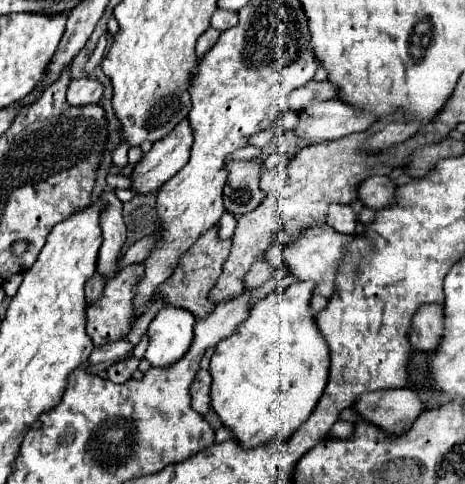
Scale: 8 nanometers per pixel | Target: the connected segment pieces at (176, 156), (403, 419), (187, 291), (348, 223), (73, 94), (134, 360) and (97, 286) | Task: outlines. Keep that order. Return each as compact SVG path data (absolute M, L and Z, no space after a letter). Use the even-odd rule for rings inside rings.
M188 119L178 123L168 137L156 141L150 153L144 155L136 169L132 171L134 191L142 195L152 193L160 189L170 177L174 177L188 161L192 141L194 133Z
M388 389L360 395L354 409L370 423L388 429L390 433L404 433L422 413L424 405L412 389Z
M216 225L216 229L210 229L208 233L202 233L196 239L196 243L180 257L180 261L176 263L176 269L172 271L172 275L164 283L158 285L152 299L144 305L144 313L156 301L162 301L164 305L170 305L170 307L182 307L182 309L190 311L196 319L204 319L212 313L216 303L210 301L208 293L212 291L212 285L216 285L216 277L220 277L220 269L222 269L224 261L228 259L228 253L230 253L230 247L232 247L230 239L222 241L218 237L218 229L220 229L220 225Z
M330 205L326 223L340 233L354 233L358 217L354 215L354 209L350 205Z
M82 77L82 79L72 79L66 99L70 105L88 105L88 103L98 103L102 99L104 85L94 79L94 77Z
M128 357L124 361L118 361L118 363L108 367L108 377L116 383L126 383L128 379L132 379L132 373L138 371L140 361L142 359L138 359L138 357Z
M94 273L94 277L88 281L88 285L86 285L86 301L90 303L90 305L94 305L98 299L100 299L100 293L104 291L104 279L98 275L98 273Z

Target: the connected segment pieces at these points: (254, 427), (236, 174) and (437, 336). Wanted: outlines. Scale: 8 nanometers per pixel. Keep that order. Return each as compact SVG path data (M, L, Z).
M298 281L286 289L274 291L260 299L252 309L250 317L236 327L236 331L216 345L210 361L212 375L212 409L220 415L222 423L234 433L234 439L246 447L264 445L268 441L288 439L318 405L326 381L328 381L328 343L324 341L314 315L310 299L314 295L314 281Z
M262 157L232 161L228 163L228 183L224 187L224 207L234 215L244 215L256 209L264 201L264 191L260 189L260 175L266 171Z
M424 305L416 311L410 343L418 351L436 351L444 335L444 309L442 305Z

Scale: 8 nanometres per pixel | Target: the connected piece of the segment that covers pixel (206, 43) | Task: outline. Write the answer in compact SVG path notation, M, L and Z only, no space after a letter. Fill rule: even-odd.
M210 27L210 29L198 39L198 47L196 47L196 55L198 55L198 59L202 59L202 57L216 45L218 37L220 37L220 33L218 33L216 29Z

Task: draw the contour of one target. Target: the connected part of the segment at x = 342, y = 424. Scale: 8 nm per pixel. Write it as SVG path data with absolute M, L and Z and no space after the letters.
M336 421L330 433L330 437L336 437L336 439L350 439L352 435L354 435L354 423L350 421Z

